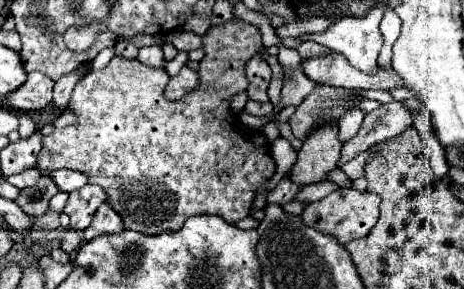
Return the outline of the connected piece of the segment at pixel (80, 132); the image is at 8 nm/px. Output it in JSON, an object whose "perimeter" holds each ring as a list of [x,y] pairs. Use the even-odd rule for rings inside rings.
{"perimeter":[[[233,19],[225,25],[217,25],[217,27],[211,27],[209,33],[205,33],[203,37],[203,49],[205,49],[205,57],[203,61],[199,63],[199,77],[201,77],[201,83],[199,87],[193,91],[193,93],[187,93],[181,101],[169,101],[165,99],[163,95],[163,89],[167,85],[167,71],[165,69],[155,69],[155,67],[149,67],[149,65],[143,65],[139,63],[137,59],[123,59],[123,57],[113,57],[109,61],[109,65],[101,71],[89,71],[81,77],[81,81],[77,83],[77,87],[73,89],[73,97],[71,97],[71,103],[69,107],[73,109],[73,113],[79,117],[79,125],[75,127],[65,127],[65,129],[55,129],[51,135],[45,135],[41,141],[43,141],[43,147],[37,155],[37,163],[35,167],[41,169],[41,171],[53,171],[53,169],[75,169],[75,171],[81,171],[89,177],[89,183],[93,185],[99,185],[105,193],[107,193],[107,201],[109,203],[103,203],[89,229],[83,231],[83,239],[85,241],[91,241],[99,235],[111,235],[111,233],[121,233],[123,231],[123,225],[125,229],[131,229],[131,231],[139,231],[139,233],[145,233],[145,235],[159,235],[163,231],[179,231],[183,227],[183,223],[193,217],[193,215],[219,215],[223,217],[227,223],[237,223],[239,219],[245,219],[249,215],[249,209],[253,205],[253,199],[255,199],[255,191],[265,183],[269,181],[273,175],[275,175],[275,161],[271,157],[271,143],[261,135],[259,129],[251,129],[251,147],[249,147],[249,127],[241,123],[241,119],[235,115],[233,119],[233,111],[231,111],[231,97],[237,95],[237,93],[243,93],[247,91],[247,77],[245,77],[245,63],[263,47],[261,43],[261,33],[255,25],[243,21],[243,19]]]}

